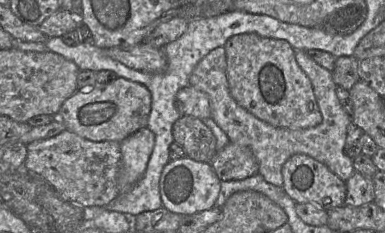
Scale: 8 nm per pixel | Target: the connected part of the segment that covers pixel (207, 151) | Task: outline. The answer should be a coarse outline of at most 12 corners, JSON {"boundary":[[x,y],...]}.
{"boundary":[[182,115],[172,128],[187,157],[211,163],[216,137],[203,120]]}

